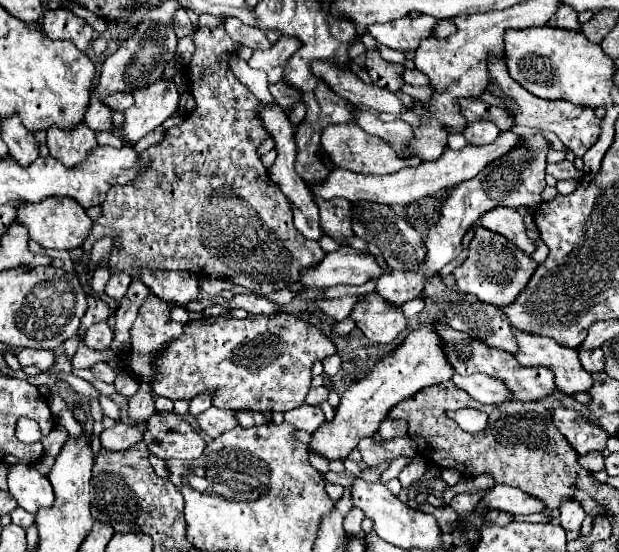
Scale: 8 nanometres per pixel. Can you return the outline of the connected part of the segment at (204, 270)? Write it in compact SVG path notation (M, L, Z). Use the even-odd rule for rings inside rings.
M218 26L218 28L200 28L194 36L192 36L194 44L196 44L196 52L192 56L192 62L188 66L188 78L190 78L190 92L192 96L196 98L196 110L176 128L170 128L166 130L162 142L150 146L146 152L142 152L142 156L150 162L150 168L146 172L142 172L138 176L138 180L134 184L128 184L128 186L112 186L112 190L108 192L106 200L102 202L102 216L98 220L94 220L94 228L92 228L92 234L86 238L82 250L86 256L90 256L90 250L94 246L94 242L98 238L104 238L104 236L110 236L114 240L114 246L110 250L110 258L108 258L108 266L110 270L124 270L128 272L132 278L140 278L140 270L142 268L148 268L148 270L186 270L186 272L192 272L196 276L214 276L214 278L226 278L238 286L244 286L248 290L258 290L262 294L268 294L272 290L282 290L286 288L290 282L298 282L298 272L304 268L304 266L314 266L318 264L322 258L324 258L324 252L322 248L318 246L316 240L308 240L304 238L296 228L294 228L294 222L292 222L292 206L288 202L288 198L278 190L278 186L268 178L268 170L262 166L258 154L256 154L256 148L260 146L260 142L264 138L268 138L268 132L262 128L260 124L260 118L258 118L258 108L260 108L260 102L258 98L240 82L234 78L232 70L228 68L228 58L230 54L234 54L238 50L238 44L234 44L228 34L224 32L224 26Z

